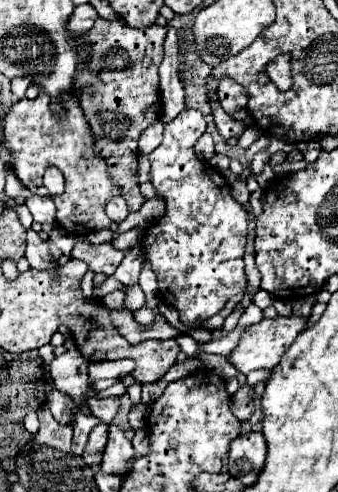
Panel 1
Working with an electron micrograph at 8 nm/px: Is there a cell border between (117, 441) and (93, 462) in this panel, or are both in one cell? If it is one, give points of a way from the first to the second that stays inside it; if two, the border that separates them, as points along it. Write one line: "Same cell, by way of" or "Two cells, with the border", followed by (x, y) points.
Two cells, with the border (99, 471), (103, 459), (103, 454), (108, 442), (109, 425)

